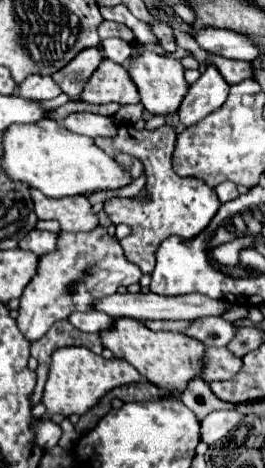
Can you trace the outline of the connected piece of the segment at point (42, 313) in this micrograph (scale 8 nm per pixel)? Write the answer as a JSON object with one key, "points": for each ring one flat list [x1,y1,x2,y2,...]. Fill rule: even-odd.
{"points":[[96,227,88,233,60,231,56,251,40,257,38,271,20,297,16,319,18,329,30,343,34,343,54,325,54,321,68,319,74,311,94,311,98,299,114,295,120,285,128,287,138,283,140,277,140,267,126,259,120,241,110,237,104,227]]}

